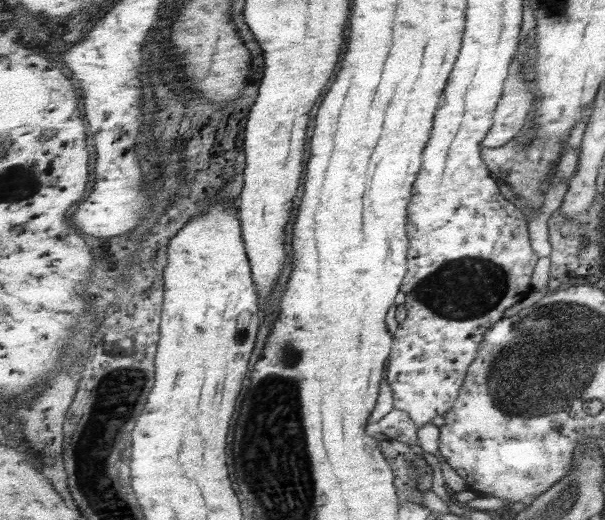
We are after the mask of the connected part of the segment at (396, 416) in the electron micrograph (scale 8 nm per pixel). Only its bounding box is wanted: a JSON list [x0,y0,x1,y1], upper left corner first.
[376,409,419,445]

